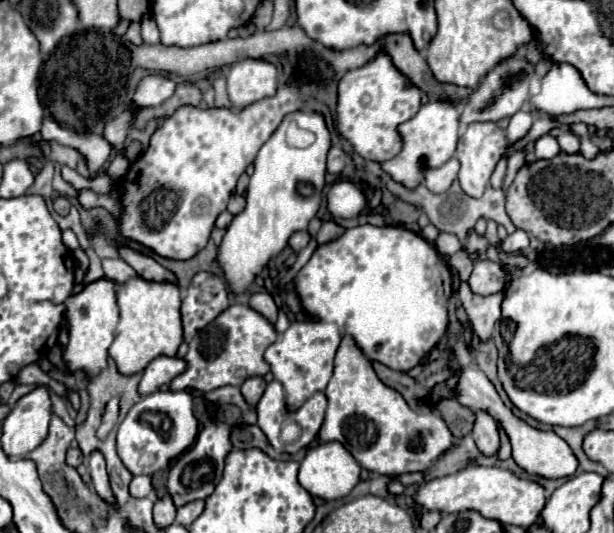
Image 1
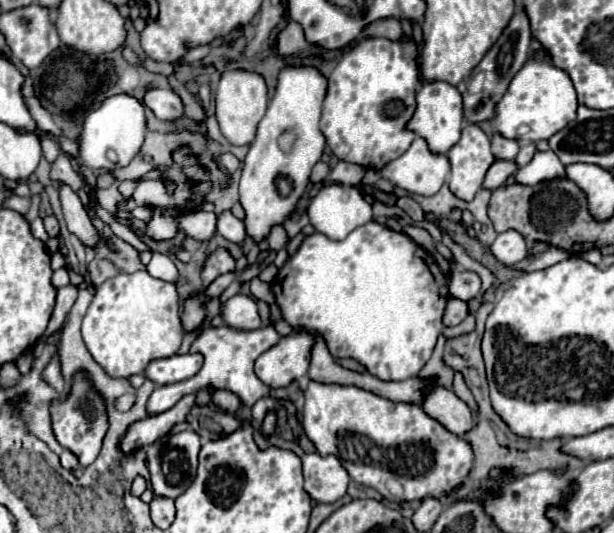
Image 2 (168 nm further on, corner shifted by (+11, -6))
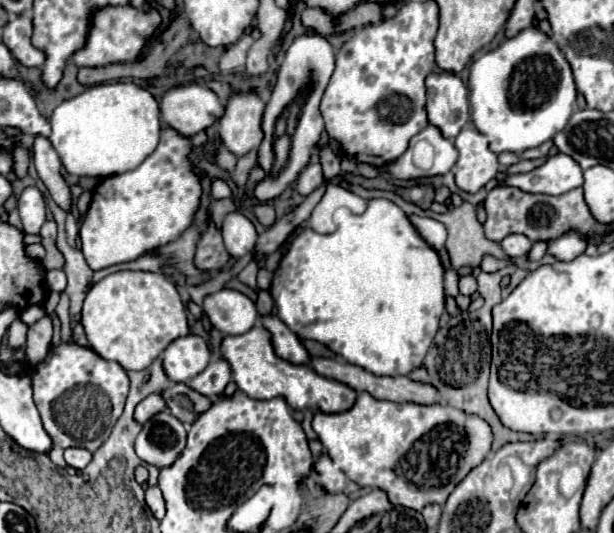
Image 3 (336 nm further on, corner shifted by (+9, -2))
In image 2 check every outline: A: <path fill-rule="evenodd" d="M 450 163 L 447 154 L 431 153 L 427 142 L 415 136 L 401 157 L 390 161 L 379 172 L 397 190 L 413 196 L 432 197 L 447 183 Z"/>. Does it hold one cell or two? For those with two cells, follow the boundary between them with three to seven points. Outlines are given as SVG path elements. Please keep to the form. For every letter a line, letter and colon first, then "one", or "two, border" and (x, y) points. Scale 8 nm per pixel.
A: one

